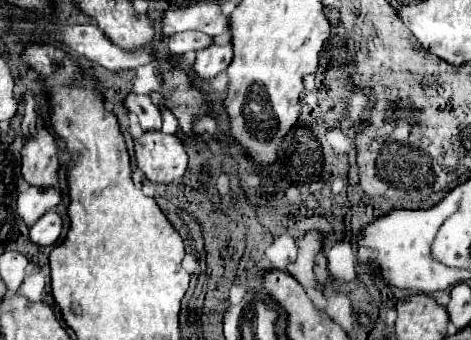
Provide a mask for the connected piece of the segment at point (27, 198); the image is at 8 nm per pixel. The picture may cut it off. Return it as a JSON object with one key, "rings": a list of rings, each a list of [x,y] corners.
{"rings":[[[28,187],[18,197],[18,213],[26,225],[34,225],[46,211],[54,209],[62,201],[62,191],[56,187],[38,189]]]}

